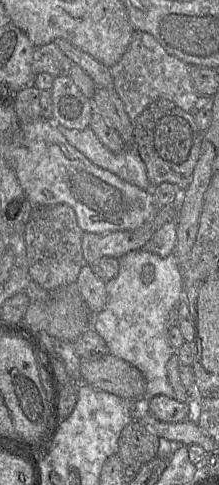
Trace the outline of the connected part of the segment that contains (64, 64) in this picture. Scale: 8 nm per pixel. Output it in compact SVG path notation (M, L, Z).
M54 44L38 47L33 52L32 71L37 75L47 73L52 77L69 76L72 61Z

